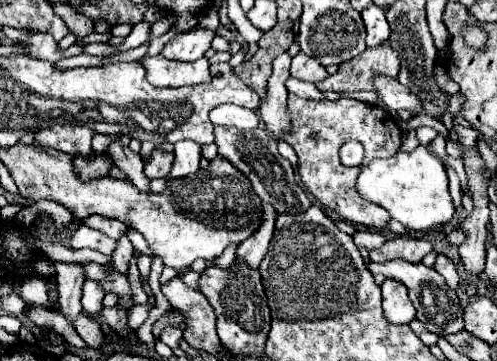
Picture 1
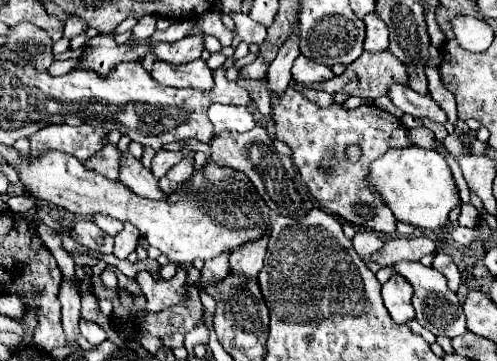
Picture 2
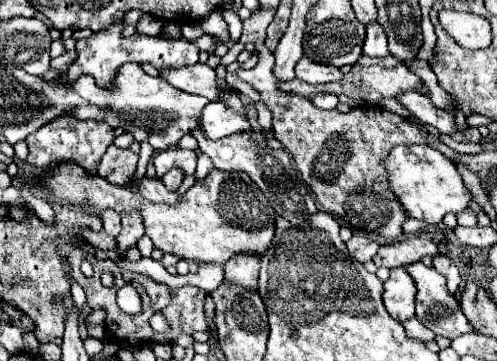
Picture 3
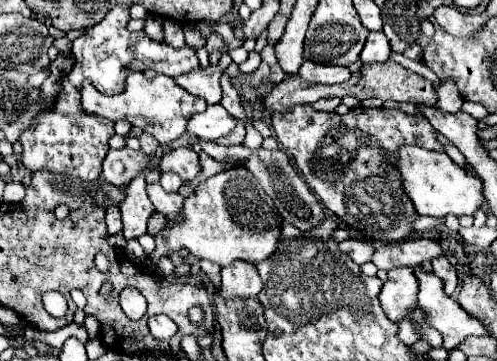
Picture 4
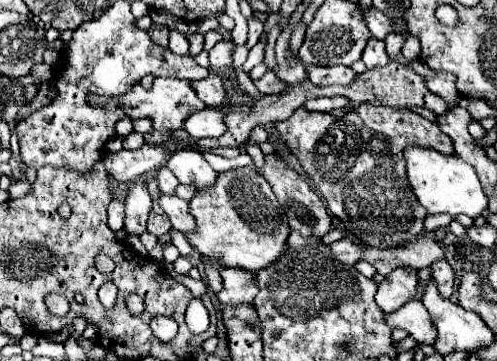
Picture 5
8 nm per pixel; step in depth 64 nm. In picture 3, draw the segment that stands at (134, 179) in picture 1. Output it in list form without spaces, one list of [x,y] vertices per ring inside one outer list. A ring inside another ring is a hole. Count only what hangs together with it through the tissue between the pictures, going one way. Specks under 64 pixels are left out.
[[[144,176],[138,182],[138,190],[140,190],[140,194],[144,198],[148,198],[152,202],[158,202],[158,204],[174,204],[178,200],[178,194],[170,192],[168,188],[164,188],[160,178],[148,178],[148,176]]]

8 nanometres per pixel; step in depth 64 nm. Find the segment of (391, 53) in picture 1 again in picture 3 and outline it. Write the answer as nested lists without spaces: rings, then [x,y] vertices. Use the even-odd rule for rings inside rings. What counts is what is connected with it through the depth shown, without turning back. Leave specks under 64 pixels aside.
[[[392,54],[384,56],[384,58],[370,58],[370,56],[360,56],[360,60],[352,66],[352,70],[348,74],[342,76],[342,80],[338,82],[332,82],[332,84],[306,84],[306,82],[300,82],[300,80],[292,80],[292,82],[286,82],[286,84],[280,84],[278,86],[280,90],[284,92],[300,92],[300,96],[304,98],[312,98],[314,94],[318,92],[328,92],[328,94],[346,94],[348,98],[356,98],[356,100],[380,100],[380,98],[388,98],[388,96],[396,96],[404,90],[418,90],[418,92],[424,92],[426,94],[426,88],[422,84],[422,80],[412,74],[404,62],[400,62],[398,58],[394,58]]]

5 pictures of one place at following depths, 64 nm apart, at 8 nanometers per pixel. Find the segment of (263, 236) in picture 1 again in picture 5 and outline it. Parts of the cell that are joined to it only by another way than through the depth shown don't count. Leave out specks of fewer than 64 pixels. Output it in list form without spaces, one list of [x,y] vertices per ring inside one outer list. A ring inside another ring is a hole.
[[[222,268],[224,288],[218,292],[222,304],[252,304],[258,288],[252,272],[240,272],[240,268]]]

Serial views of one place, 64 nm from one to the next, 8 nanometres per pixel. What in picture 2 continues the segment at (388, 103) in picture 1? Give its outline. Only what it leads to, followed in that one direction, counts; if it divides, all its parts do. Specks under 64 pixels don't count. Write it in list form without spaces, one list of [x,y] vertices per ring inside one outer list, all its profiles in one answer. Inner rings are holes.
[[[394,84],[394,88],[388,88],[388,98],[396,108],[400,108],[406,114],[412,114],[414,118],[430,118],[440,124],[446,124],[448,120],[444,110],[432,98],[416,94],[408,86]]]

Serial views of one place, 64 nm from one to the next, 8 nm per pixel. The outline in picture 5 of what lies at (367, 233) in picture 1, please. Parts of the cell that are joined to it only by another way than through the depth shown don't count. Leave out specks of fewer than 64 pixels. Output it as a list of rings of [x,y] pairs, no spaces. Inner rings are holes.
[[[342,238],[340,242],[334,242],[330,248],[334,258],[344,264],[356,264],[362,260],[362,244],[356,244],[350,238]]]

